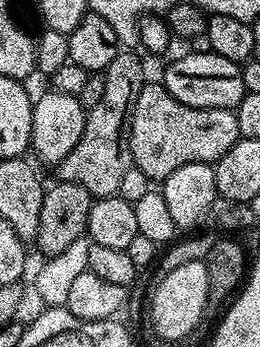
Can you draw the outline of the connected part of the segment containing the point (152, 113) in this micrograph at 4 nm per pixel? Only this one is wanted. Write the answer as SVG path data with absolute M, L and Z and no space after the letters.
M145 83L141 87L133 107L129 136L132 162L155 183L162 183L177 167L185 167L185 163L219 161L240 138L235 110L189 107L173 99L162 83Z

